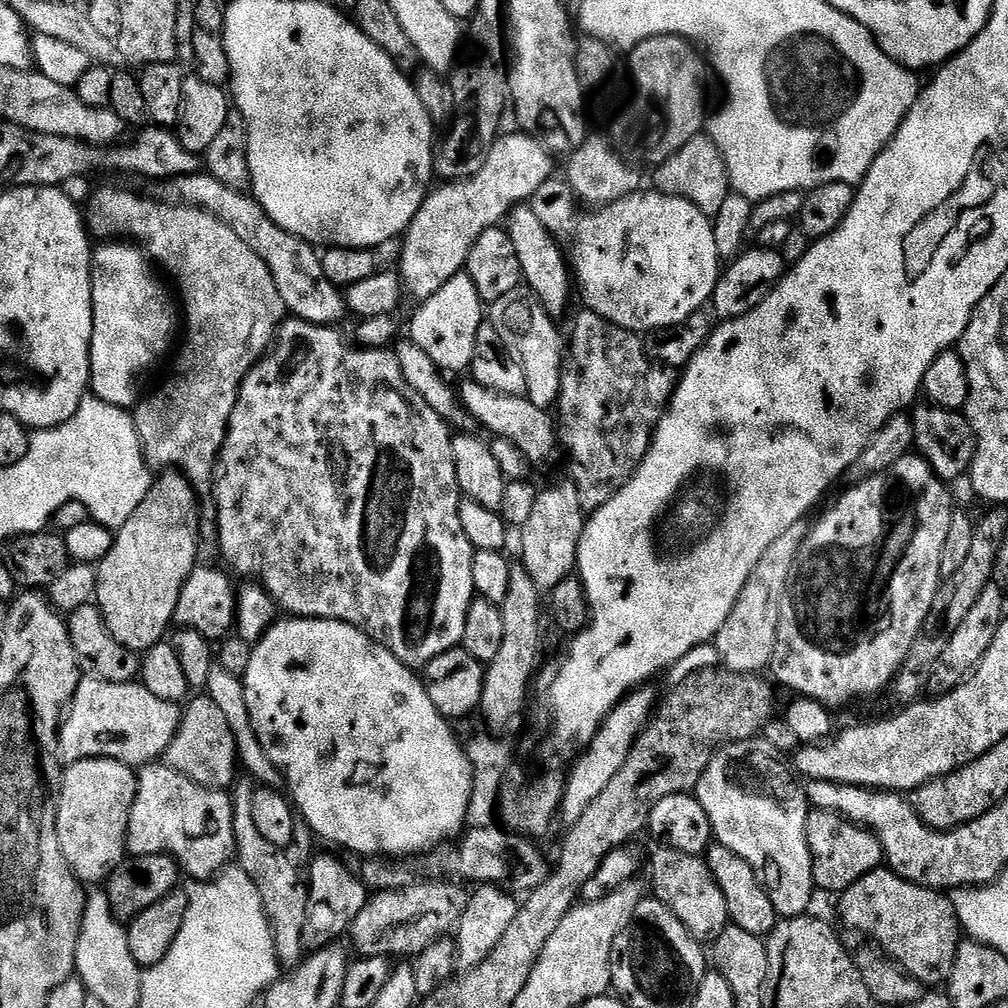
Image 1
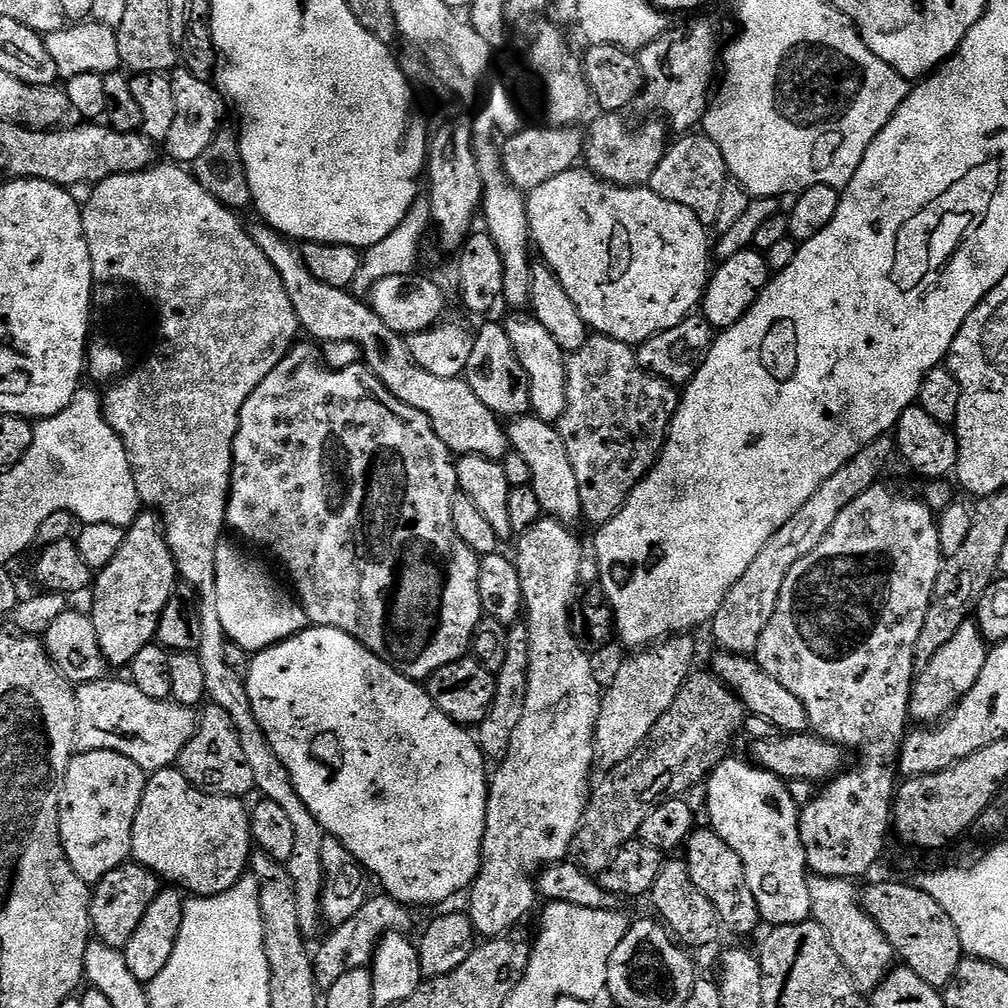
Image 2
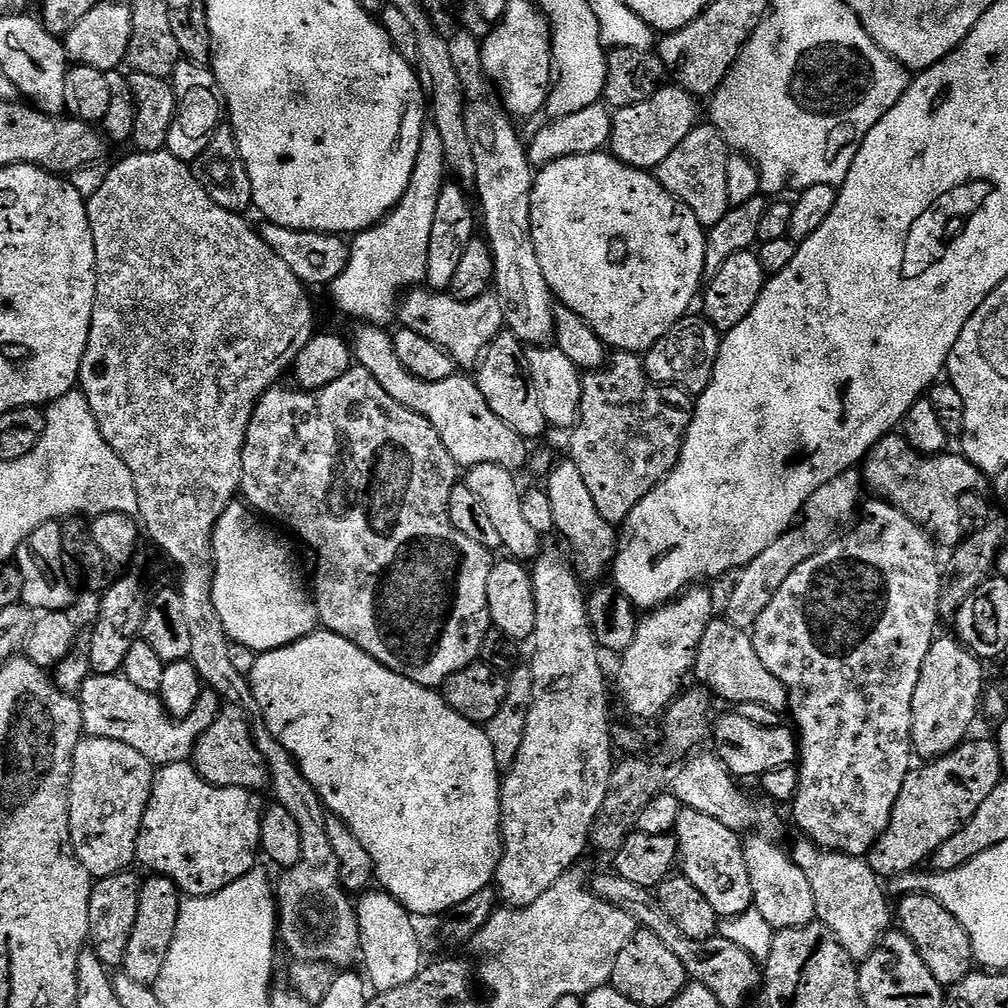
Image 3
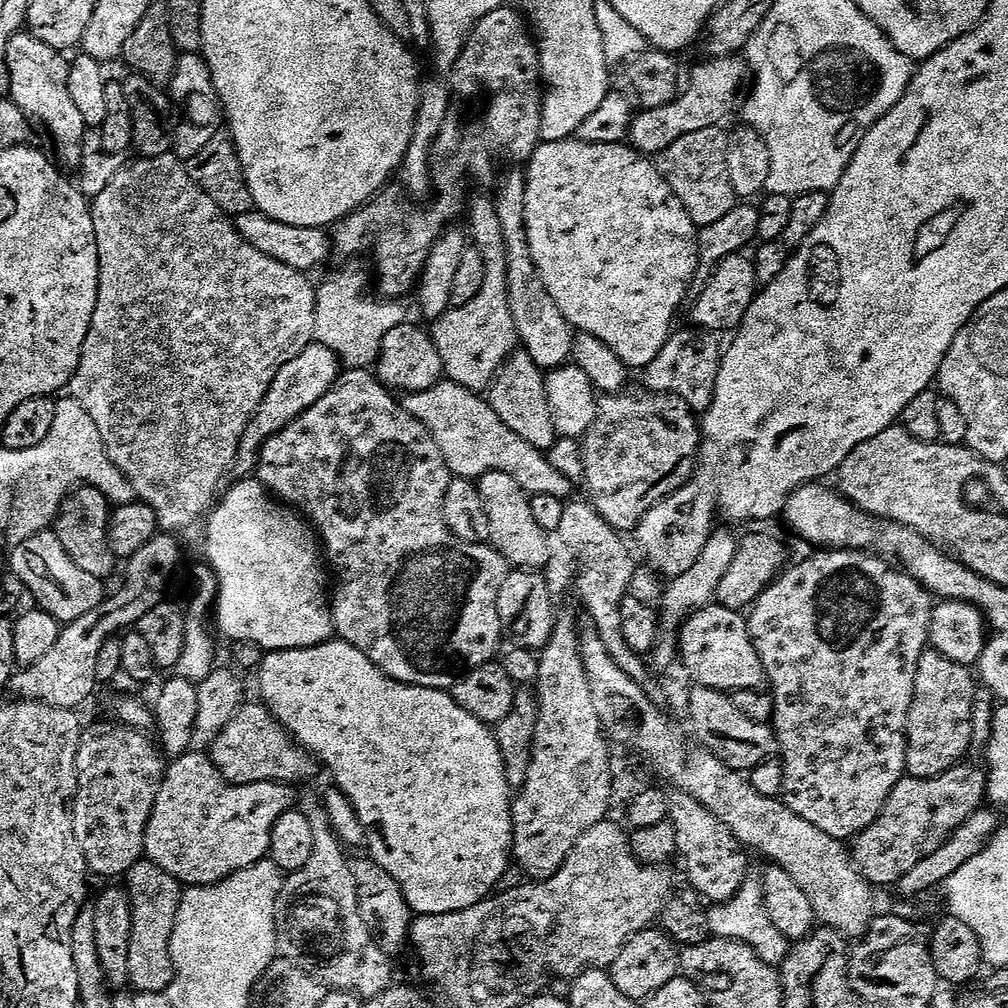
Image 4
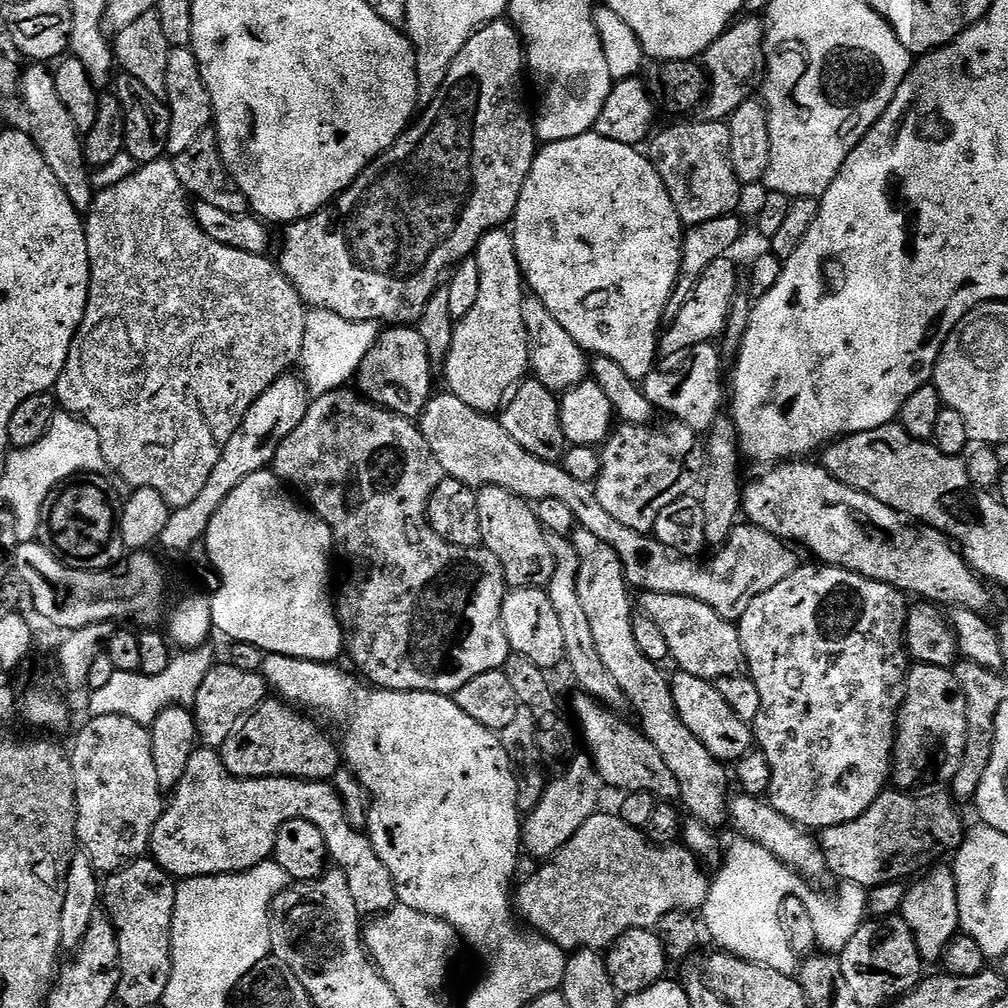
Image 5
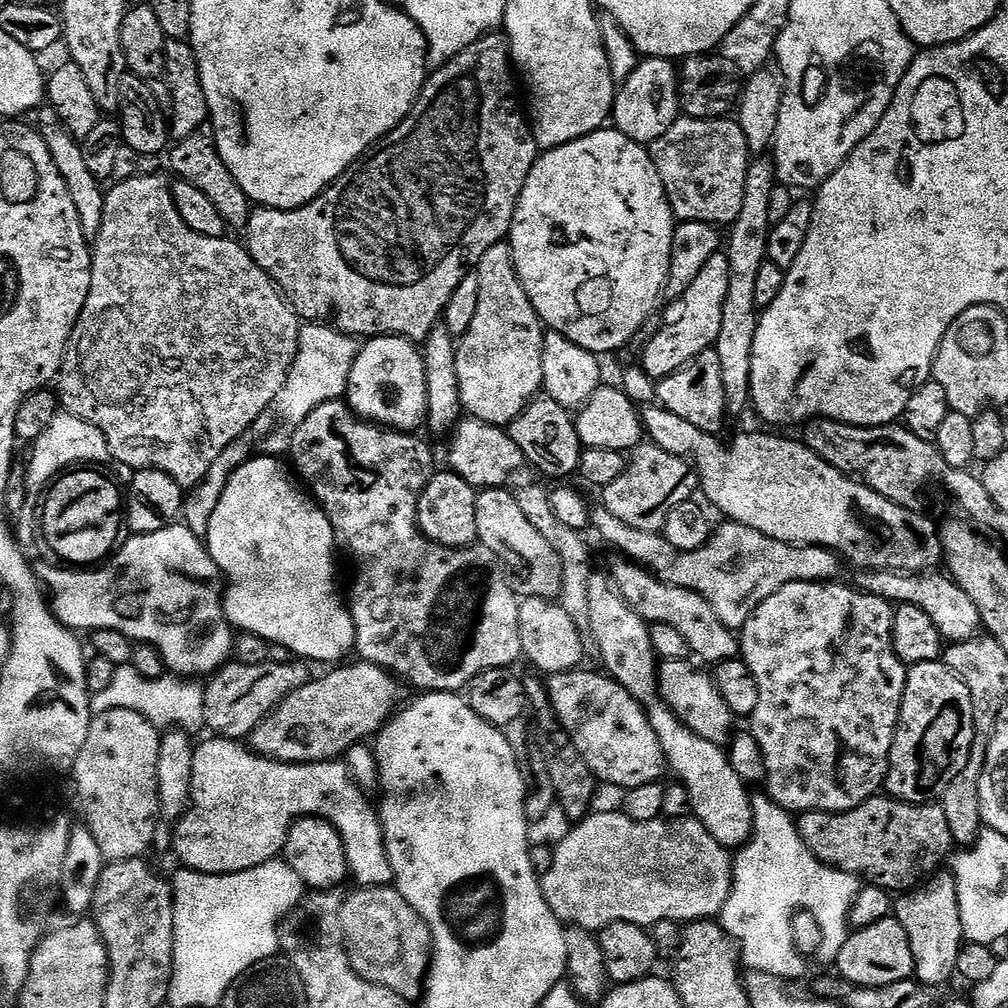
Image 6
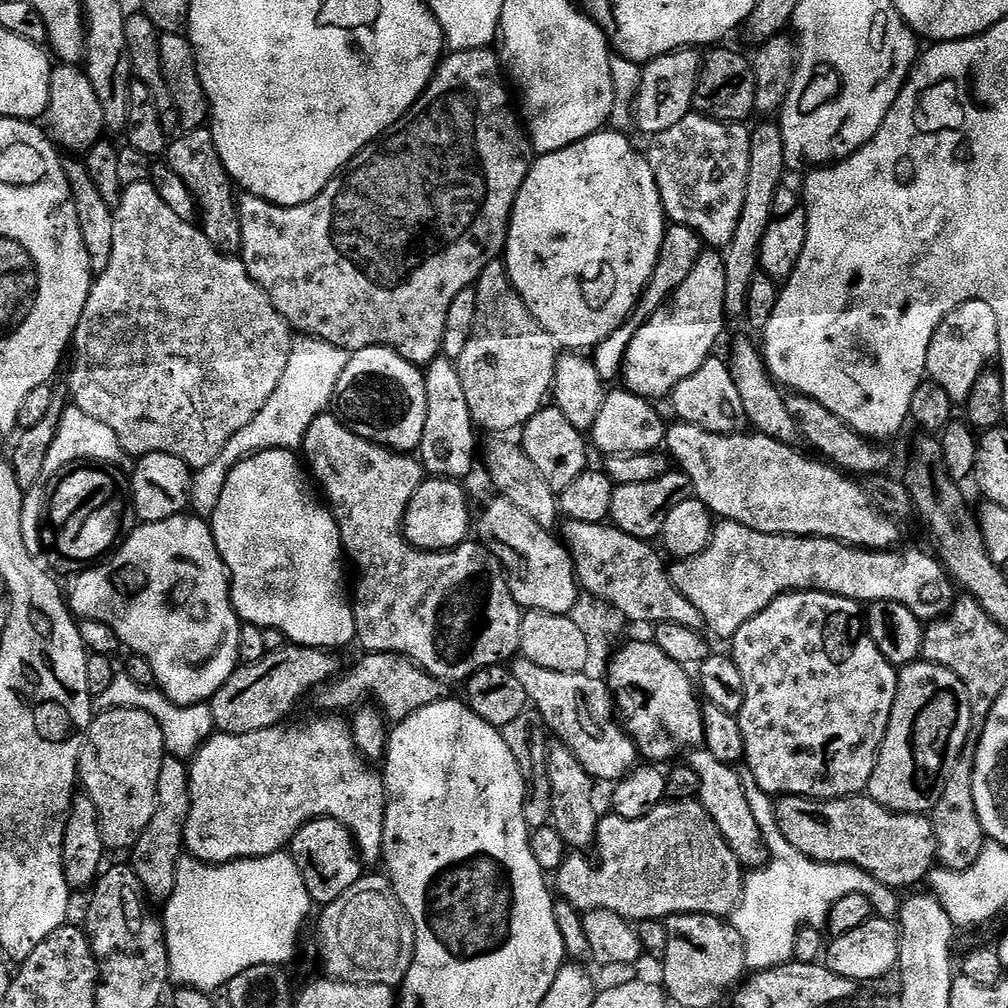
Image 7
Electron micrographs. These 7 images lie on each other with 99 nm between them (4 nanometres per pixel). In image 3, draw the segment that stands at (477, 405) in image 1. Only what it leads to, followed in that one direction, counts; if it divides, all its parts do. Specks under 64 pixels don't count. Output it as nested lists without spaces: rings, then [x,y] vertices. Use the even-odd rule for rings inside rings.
[[[564,458],[561,464],[559,461],[548,473],[546,491],[550,506],[554,509],[555,531],[561,532],[568,539],[569,546],[576,551],[574,564],[579,575],[585,581],[598,579],[607,568],[609,571],[613,567],[618,551],[617,529],[610,522],[606,522],[602,514],[598,514],[598,506],[594,506],[594,498],[590,498],[586,482],[582,482],[582,473],[579,472],[578,466],[572,464],[571,459]]]

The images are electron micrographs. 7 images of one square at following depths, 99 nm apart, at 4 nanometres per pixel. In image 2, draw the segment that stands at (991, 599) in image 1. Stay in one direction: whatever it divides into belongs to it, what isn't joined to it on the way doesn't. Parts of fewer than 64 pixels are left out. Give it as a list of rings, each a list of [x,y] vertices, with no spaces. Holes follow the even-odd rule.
[[[966,622],[958,626],[958,634],[954,634],[954,638],[950,638],[950,642],[946,642],[946,646],[942,646],[934,658],[930,658],[925,668],[919,669],[912,686],[911,719],[917,725],[932,726],[952,713],[974,682],[978,682],[989,651],[989,641],[984,639],[979,624]]]

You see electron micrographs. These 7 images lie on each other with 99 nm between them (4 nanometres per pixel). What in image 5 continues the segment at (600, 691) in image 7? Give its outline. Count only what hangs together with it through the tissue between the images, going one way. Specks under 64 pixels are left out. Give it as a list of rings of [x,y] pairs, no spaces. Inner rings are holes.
[[[579,694],[572,700],[572,712],[576,715],[576,720],[580,723],[578,726],[579,735],[584,735],[584,744],[587,755],[592,757],[592,765],[596,768],[596,773],[600,775],[601,781],[605,785],[618,786],[629,792],[650,792],[653,796],[664,802],[676,802],[680,800],[680,787],[678,786],[678,778],[674,778],[674,773],[670,770],[670,766],[666,766],[666,762],[662,762],[662,754],[658,754],[658,750],[654,746],[654,742],[650,742],[650,738],[644,735],[643,731],[635,723],[632,724],[628,720],[623,720],[619,716],[615,707],[609,706],[602,700],[597,700],[595,696],[587,694]]]

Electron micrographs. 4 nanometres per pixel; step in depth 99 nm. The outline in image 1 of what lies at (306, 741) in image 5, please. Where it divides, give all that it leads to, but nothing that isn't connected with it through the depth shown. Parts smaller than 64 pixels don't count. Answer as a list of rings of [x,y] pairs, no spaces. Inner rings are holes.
[[[207,694],[193,695],[183,705],[180,725],[167,750],[164,751],[162,763],[178,774],[190,777],[195,784],[201,784],[204,788],[228,790],[237,783],[238,753],[236,751],[234,730],[230,730],[230,722],[226,722],[226,714],[222,714],[221,708]]]

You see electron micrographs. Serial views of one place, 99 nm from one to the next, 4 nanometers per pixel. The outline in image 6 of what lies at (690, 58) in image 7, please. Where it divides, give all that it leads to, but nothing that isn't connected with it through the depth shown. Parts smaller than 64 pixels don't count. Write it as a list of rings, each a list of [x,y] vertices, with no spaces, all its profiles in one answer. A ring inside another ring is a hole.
[[[644,58],[634,74],[619,85],[610,120],[615,131],[626,134],[626,138],[651,146],[655,140],[662,138],[662,134],[666,134],[666,130],[670,130],[670,126],[674,126],[680,115],[677,65],[670,60]]]

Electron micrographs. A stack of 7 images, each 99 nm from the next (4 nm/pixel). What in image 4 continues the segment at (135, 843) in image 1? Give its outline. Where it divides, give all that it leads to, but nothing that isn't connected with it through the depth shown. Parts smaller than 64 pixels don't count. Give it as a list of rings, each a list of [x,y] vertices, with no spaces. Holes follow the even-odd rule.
[[[189,750],[182,756],[177,756],[167,765],[164,781],[160,784],[158,790],[158,798],[154,802],[154,810],[150,814],[150,822],[146,826],[146,838],[144,839],[144,856],[151,860],[152,863],[158,865],[162,870],[166,870],[166,874],[170,874],[182,886],[191,886],[193,888],[201,888],[202,886],[210,886],[222,882],[228,876],[232,876],[238,870],[246,870],[253,868],[259,860],[265,859],[269,855],[268,843],[270,842],[270,834],[274,830],[274,822],[278,822],[278,818],[282,813],[289,811],[293,807],[292,804],[293,789],[287,784],[275,784],[274,782],[254,782],[253,784],[230,784],[227,780],[223,780],[220,772],[212,764],[211,755],[205,754],[200,750]]]

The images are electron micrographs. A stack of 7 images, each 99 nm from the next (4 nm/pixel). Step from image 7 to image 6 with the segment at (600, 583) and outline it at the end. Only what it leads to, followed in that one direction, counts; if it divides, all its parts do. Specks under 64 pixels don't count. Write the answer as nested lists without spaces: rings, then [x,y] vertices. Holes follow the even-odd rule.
[[[616,558],[613,562],[610,579],[630,610],[634,610],[634,614],[641,616],[649,625],[674,626],[674,630],[678,630],[678,634],[682,634],[688,643],[688,651],[693,657],[701,656],[709,666],[720,664],[723,660],[737,659],[737,633],[720,621],[706,598],[685,588],[663,584],[651,572],[623,558]]]

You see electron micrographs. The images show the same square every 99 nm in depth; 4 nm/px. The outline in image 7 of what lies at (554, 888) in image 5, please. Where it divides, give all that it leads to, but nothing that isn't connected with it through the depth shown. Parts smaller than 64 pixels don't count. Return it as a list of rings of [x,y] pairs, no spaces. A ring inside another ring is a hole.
[[[699,799],[691,800],[674,800],[659,804],[657,808],[650,814],[646,814],[642,818],[634,818],[627,820],[621,816],[611,814],[599,821],[597,826],[597,836],[594,845],[594,853],[596,852],[596,864],[591,864],[580,854],[568,854],[561,865],[554,873],[554,888],[558,893],[559,899],[563,903],[574,906],[576,911],[581,914],[591,914],[594,912],[613,912],[619,916],[623,916],[629,922],[643,922],[645,920],[667,921],[669,916],[678,916],[690,912],[698,914],[706,914],[707,916],[727,917],[736,911],[744,894],[744,878],[745,869],[738,862],[738,858],[734,854],[734,850],[730,850],[730,846],[726,842],[726,838],[718,830],[716,823],[710,818],[710,814],[701,806]]]

